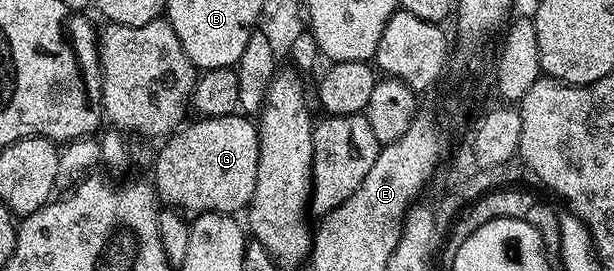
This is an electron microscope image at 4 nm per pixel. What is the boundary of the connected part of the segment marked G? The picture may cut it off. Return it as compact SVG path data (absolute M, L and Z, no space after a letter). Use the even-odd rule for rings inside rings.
M240 112L194 122L194 125L186 124L162 144L166 145L153 161L151 184L166 206L186 214L240 214L240 209L242 212L255 195L255 175L259 175L256 124Z

